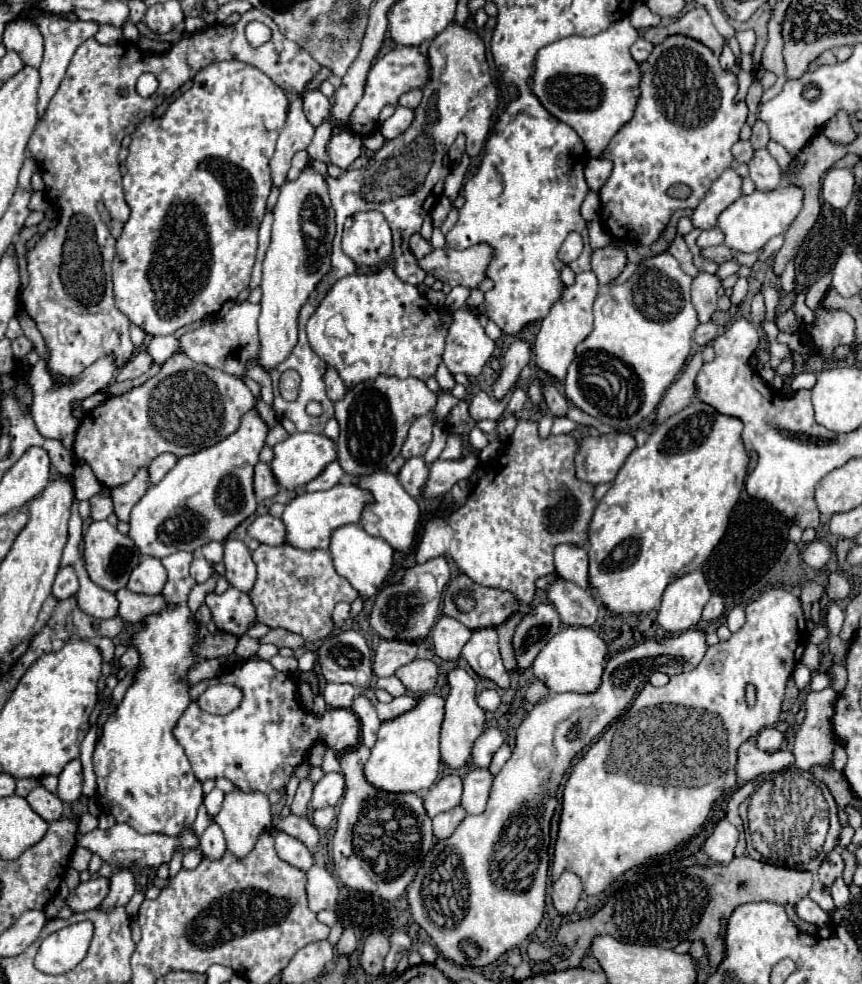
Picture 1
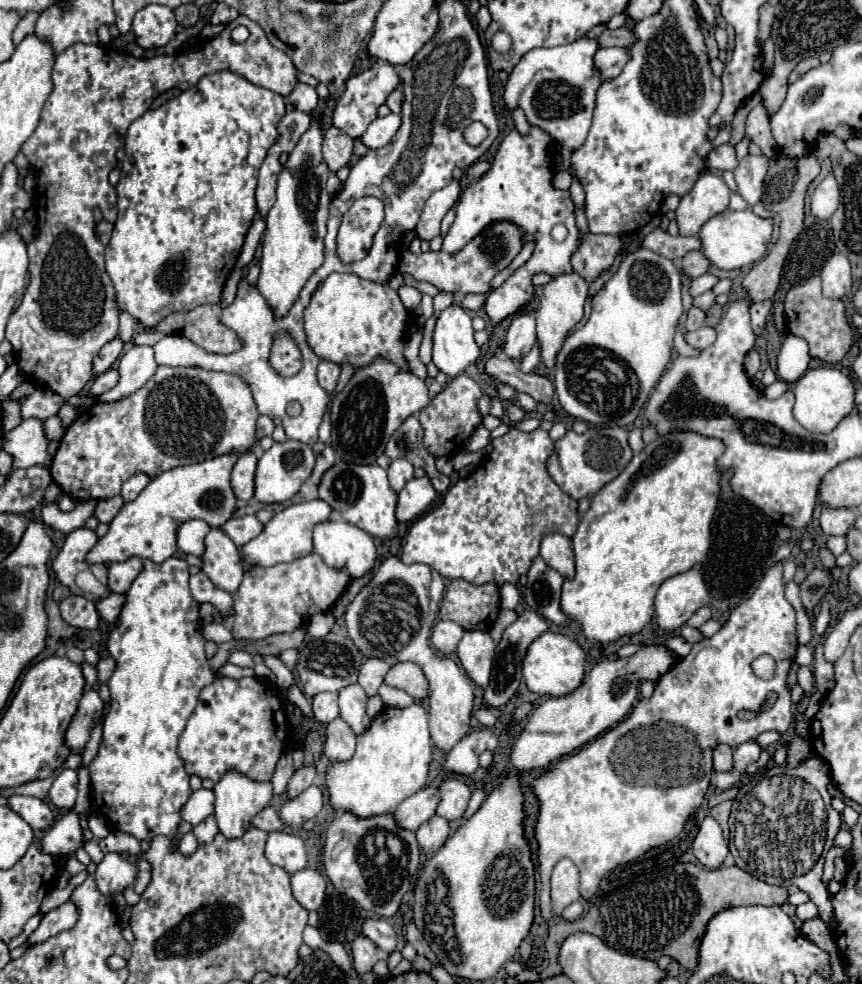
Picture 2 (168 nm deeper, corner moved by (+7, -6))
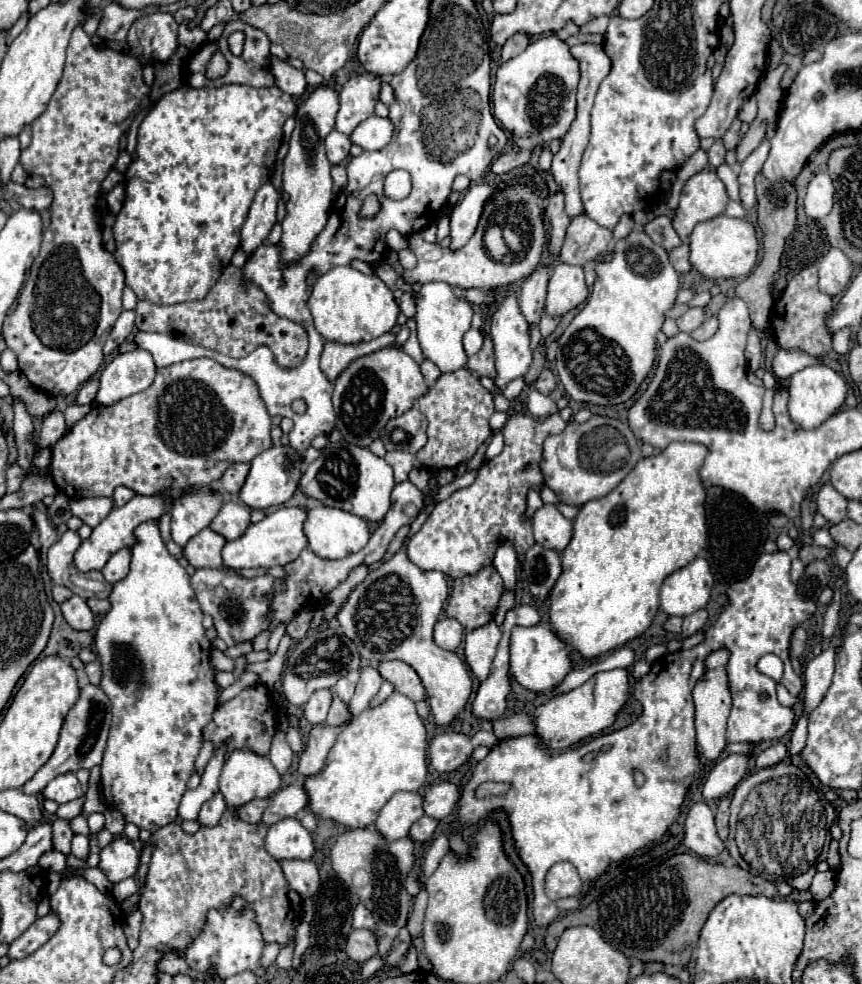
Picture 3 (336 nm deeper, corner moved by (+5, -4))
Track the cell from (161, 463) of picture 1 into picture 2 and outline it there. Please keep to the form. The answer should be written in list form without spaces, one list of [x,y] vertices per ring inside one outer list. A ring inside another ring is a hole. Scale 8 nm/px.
[[[134,474],[132,478],[128,478],[128,480],[124,482],[120,496],[124,498],[124,502],[134,500],[134,498],[144,490],[144,486],[146,486],[148,482],[150,482],[150,478],[148,478],[146,474]]]

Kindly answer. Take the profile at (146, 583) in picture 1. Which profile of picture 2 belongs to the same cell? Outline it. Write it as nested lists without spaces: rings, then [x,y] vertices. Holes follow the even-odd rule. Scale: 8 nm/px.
[[[132,556],[124,562],[112,562],[108,564],[108,586],[112,592],[120,592],[124,594],[124,590],[128,590],[128,586],[132,584],[132,578],[136,578],[136,574],[140,574],[140,558]]]

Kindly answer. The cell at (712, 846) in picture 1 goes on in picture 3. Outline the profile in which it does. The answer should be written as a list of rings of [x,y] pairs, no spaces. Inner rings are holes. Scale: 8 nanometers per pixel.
[[[698,802],[690,808],[688,818],[686,818],[684,844],[686,848],[690,848],[694,854],[702,858],[714,858],[726,848],[724,840],[720,840],[716,832],[714,814],[708,804]]]

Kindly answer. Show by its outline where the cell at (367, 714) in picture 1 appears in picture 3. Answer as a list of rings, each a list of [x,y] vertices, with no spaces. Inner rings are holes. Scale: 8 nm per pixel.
[[[354,670],[354,672],[348,672],[344,678],[338,680],[338,684],[336,684],[336,692],[334,692],[334,694],[336,694],[344,704],[350,704],[352,696],[354,696],[354,688],[356,688],[358,678],[360,678],[360,674]]]

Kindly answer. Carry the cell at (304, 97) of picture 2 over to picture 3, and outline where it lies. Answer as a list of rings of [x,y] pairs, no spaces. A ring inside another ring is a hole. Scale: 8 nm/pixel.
[[[270,56],[270,68],[276,76],[276,86],[290,94],[290,96],[302,96],[306,92],[306,80],[304,80],[304,72],[302,70],[296,70],[294,66],[290,64],[284,64],[280,62],[276,56]]]

